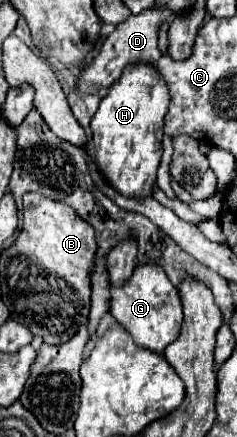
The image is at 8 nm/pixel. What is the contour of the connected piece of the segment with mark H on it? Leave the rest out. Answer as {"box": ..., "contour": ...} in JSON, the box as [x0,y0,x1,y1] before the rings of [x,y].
{"box":[92,65,168,197],"contour":[[[130,65],[122,79],[102,97],[92,117],[94,163],[106,183],[124,197],[152,197],[158,165],[162,159],[162,125],[168,111],[168,87],[154,67]]]}

